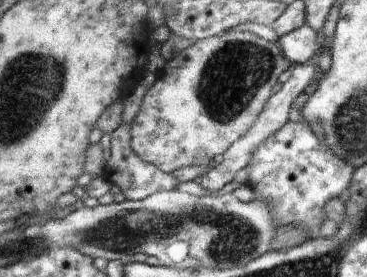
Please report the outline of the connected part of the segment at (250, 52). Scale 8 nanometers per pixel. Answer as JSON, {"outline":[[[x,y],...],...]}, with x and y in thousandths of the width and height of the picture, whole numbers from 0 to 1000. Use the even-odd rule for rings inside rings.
{"outline":[[[627,112],[594,130],[531,144],[529,162],[518,162],[474,213],[452,217],[452,235],[425,267],[422,296],[403,321],[403,336],[387,350],[381,401],[376,401],[376,415],[365,422],[365,437],[354,448],[354,531],[360,531],[360,545],[392,574],[392,581],[431,603],[436,617],[460,628],[488,603],[575,592],[591,563],[608,560],[629,531],[632,516],[649,509],[657,495],[665,495],[665,484],[681,473],[687,448],[698,437],[698,422],[719,394],[725,361],[741,343],[741,314],[757,300],[763,267],[774,264],[774,253],[785,249],[787,235],[790,224],[777,209],[757,155],[730,148],[678,112]]]}

